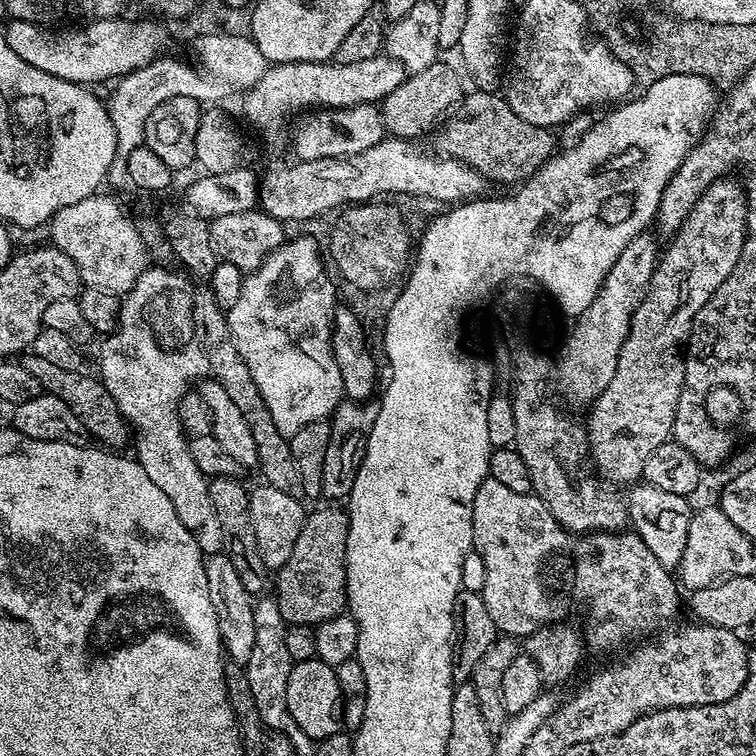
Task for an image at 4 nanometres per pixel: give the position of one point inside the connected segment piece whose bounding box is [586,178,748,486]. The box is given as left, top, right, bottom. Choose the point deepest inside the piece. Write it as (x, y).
(635, 414)

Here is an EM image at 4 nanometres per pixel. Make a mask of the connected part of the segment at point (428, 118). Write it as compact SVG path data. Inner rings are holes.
M437 62L426 66L426 70L405 75L402 86L398 86L398 90L391 92L379 105L385 133L397 140L411 141L420 138L416 136L422 135L423 132L431 133L462 99L461 73L457 72L450 65Z

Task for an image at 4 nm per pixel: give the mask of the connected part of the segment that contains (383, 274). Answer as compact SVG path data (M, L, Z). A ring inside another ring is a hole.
M388 202L353 204L335 217L336 225L328 236L326 252L344 275L345 285L362 290L387 288L395 285L395 280L399 281L409 267L414 240L408 237L408 224L394 205L384 203Z

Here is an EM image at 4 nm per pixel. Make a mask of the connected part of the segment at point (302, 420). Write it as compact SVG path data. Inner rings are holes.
M308 236L285 239L253 272L245 275L238 302L226 312L234 346L238 346L238 354L242 354L254 386L258 386L258 394L262 394L262 402L266 402L274 417L274 426L289 438L302 430L302 426L310 426L310 422L328 420L345 399L342 374L338 374L338 362L334 362L332 353L332 313L338 307L338 288L336 292L320 261L320 252L322 256L321 245L319 248Z

